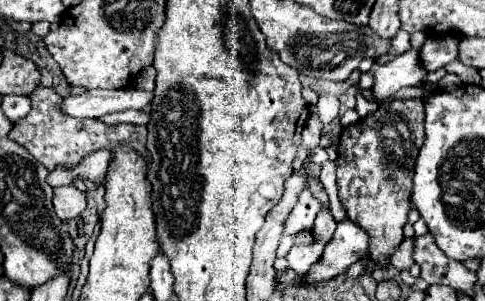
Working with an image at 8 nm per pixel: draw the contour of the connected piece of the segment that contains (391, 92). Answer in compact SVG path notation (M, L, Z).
M411 48L397 56L395 60L383 64L381 68L373 70L373 98L375 102L383 102L395 96L399 88L405 86L417 86L425 78L425 70L421 70L421 64L417 64L417 50Z

